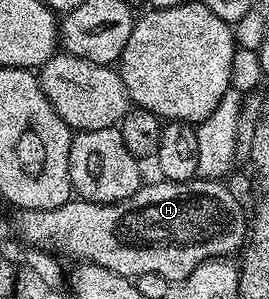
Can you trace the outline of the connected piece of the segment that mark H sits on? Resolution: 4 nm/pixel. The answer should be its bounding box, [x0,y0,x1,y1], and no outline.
[17,177,247,281]

